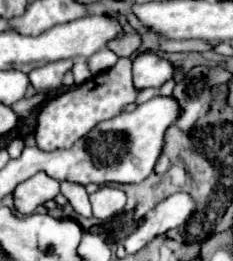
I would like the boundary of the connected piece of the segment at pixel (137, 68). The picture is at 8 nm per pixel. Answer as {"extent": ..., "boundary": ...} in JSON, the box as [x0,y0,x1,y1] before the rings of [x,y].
{"extent":[132,51,174,89],"boundary":[[[146,51],[132,59],[132,75],[134,75],[134,85],[138,89],[146,87],[158,89],[164,81],[174,77],[174,65],[158,57],[154,51]]]}

